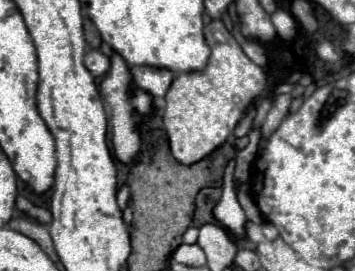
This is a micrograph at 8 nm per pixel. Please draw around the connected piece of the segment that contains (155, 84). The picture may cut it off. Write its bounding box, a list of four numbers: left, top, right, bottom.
[134,65,176,101]

